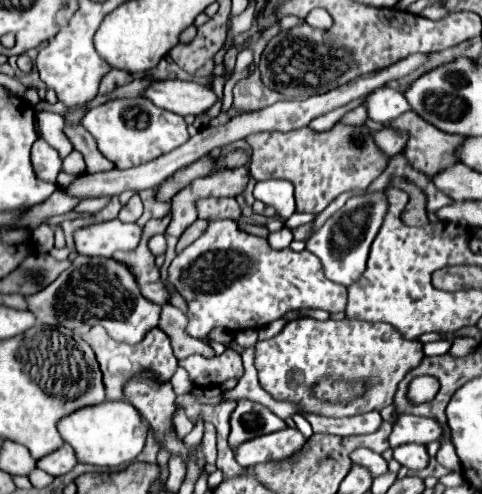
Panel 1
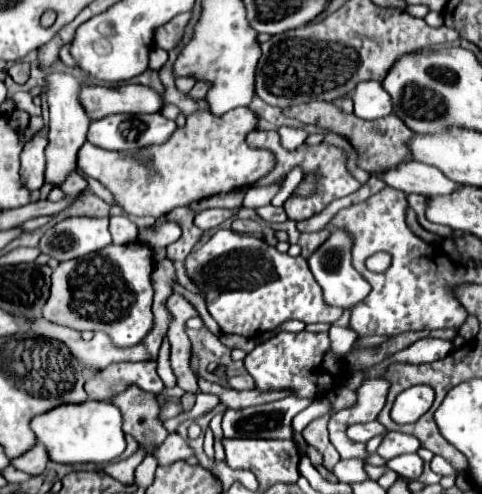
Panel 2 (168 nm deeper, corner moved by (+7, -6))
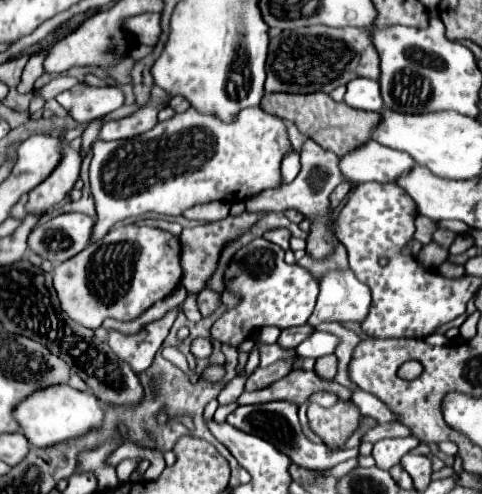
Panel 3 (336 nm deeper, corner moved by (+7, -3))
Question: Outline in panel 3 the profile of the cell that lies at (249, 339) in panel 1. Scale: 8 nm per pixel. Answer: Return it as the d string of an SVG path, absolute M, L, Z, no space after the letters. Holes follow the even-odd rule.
M213 365L207 367L202 377L204 380L209 382L220 382L225 374L225 367L224 365Z

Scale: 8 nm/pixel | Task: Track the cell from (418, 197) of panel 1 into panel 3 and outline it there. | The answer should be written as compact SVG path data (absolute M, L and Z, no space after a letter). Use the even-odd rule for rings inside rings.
M419 215L417 219L415 219L415 227L417 227L417 231L415 231L415 241L419 241L421 245L427 245L427 243L431 243L431 235L433 235L433 221L429 221L427 217L423 217L423 215Z

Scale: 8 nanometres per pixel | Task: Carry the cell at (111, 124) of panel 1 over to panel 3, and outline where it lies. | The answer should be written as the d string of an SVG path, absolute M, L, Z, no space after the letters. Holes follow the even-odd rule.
M149 101L141 111L119 119L119 121L107 121L101 125L99 129L99 139L103 141L115 141L115 139L131 139L137 137L149 129L153 129L157 125L157 111L159 111L159 103L157 101Z

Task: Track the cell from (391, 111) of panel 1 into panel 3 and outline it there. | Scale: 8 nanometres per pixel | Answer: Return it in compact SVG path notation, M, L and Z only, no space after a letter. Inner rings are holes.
M353 79L347 83L347 93L345 93L345 103L353 109L363 109L363 111L381 111L383 109L383 99L379 91L379 83L373 79Z

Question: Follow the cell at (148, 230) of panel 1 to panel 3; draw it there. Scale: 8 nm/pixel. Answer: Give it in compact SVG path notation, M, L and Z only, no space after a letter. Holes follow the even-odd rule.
M203 289L197 293L197 307L201 315L211 315L217 309L217 303L219 303L219 295L211 289Z

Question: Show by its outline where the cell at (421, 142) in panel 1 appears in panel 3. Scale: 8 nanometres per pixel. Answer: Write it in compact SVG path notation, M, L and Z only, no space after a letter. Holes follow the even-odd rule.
M311 93L311 95L265 95L261 101L261 109L277 115L281 119L293 121L301 133L309 135L313 141L321 143L325 149L337 153L339 157L355 151L357 147L369 143L373 137L373 129L381 123L381 113L369 113L353 109L345 103L333 101L325 93Z

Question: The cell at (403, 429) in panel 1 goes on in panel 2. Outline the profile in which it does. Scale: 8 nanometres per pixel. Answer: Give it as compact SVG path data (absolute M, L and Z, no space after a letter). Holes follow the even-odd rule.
M387 432L377 448L377 454L389 462L399 454L407 454L407 452L417 452L421 446L421 442L415 436L409 434L401 434L401 432Z

